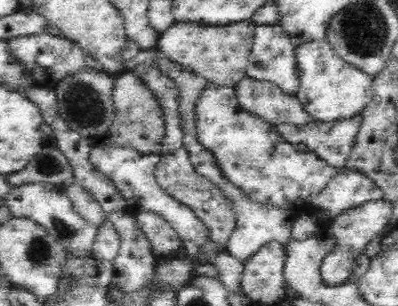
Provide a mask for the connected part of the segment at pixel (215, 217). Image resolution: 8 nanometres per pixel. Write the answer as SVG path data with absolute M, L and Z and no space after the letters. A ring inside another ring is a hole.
M185 145L179 146L169 153L160 152L160 161L154 169L154 176L164 190L179 203L185 204L193 217L198 219L205 228L205 233L197 244L194 255L200 263L213 264L219 255L228 253L229 239L239 228L239 214L237 214L235 202L233 202L233 196L221 184L199 173Z

